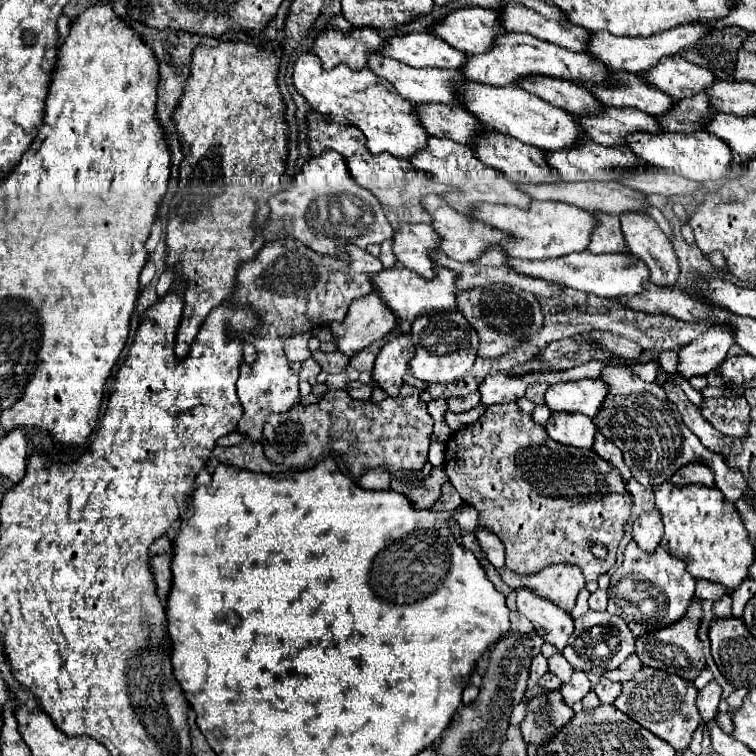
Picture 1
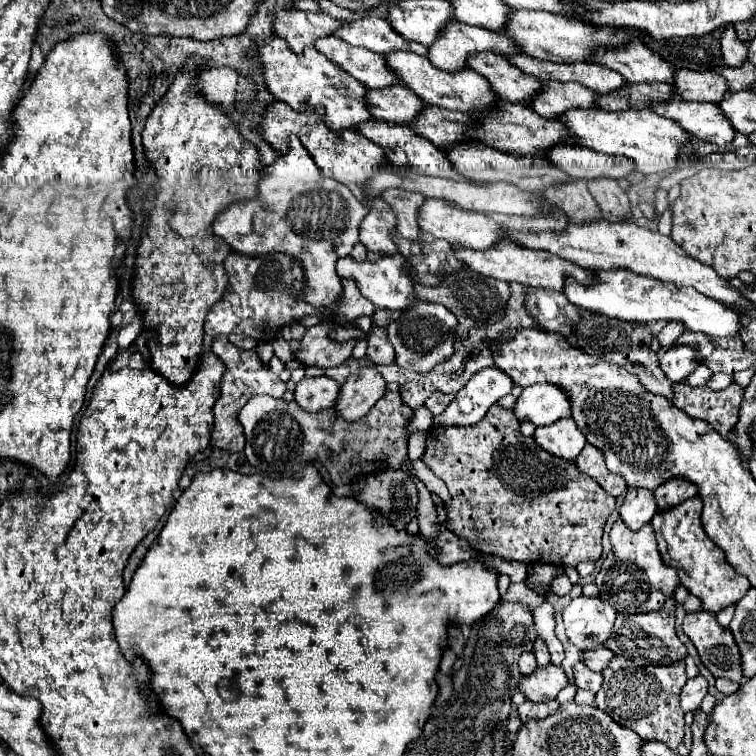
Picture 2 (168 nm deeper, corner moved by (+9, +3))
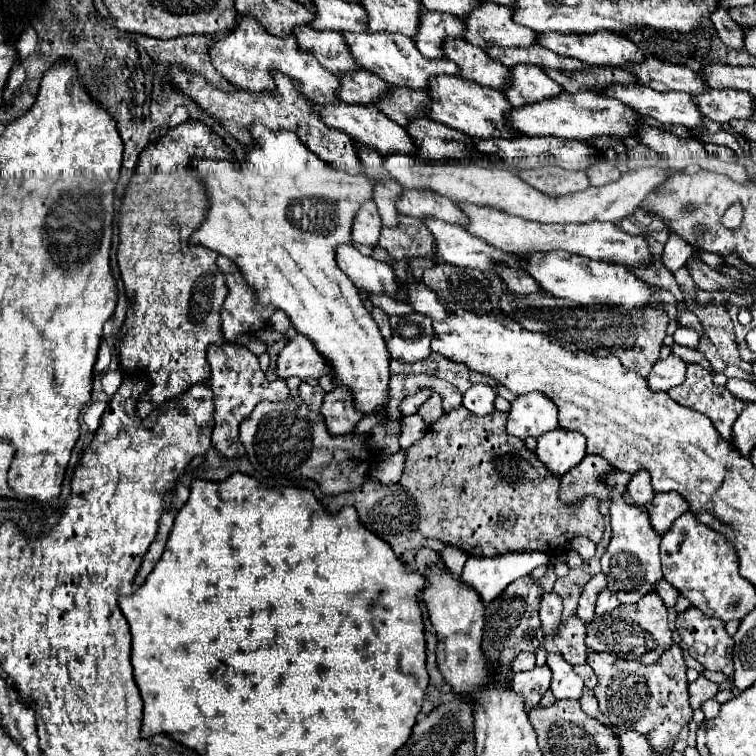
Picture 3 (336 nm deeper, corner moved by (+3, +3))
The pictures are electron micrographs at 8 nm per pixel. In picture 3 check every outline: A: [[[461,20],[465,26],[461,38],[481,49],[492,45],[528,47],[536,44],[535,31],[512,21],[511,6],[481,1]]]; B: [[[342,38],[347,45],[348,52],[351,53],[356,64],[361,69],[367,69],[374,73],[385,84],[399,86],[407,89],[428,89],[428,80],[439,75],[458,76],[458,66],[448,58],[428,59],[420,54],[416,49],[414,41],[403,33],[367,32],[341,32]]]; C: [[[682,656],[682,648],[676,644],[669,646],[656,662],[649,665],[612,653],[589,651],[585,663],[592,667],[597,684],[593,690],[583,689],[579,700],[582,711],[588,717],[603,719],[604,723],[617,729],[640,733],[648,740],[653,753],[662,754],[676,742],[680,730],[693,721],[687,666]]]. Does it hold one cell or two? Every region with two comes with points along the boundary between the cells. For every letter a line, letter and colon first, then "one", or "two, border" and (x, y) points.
A: one
B: one
C: two, border (593, 690), (598, 704), (602, 718)

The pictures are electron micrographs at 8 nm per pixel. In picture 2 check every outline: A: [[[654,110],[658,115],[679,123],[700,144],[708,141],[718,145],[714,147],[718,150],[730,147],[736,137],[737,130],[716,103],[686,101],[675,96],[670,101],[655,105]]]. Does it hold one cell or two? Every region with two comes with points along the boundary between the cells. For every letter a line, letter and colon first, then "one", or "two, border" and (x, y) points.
A: one

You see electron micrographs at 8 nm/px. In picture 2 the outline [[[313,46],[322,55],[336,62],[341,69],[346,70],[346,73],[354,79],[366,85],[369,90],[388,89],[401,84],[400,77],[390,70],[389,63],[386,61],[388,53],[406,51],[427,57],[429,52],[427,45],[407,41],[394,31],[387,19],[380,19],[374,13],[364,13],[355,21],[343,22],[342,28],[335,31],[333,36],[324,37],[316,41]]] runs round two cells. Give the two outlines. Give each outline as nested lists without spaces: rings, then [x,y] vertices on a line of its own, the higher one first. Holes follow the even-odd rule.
[[[364,13],[355,21],[343,22],[342,28],[335,31],[333,36],[346,41],[346,44],[360,46],[382,56],[406,51],[427,57],[429,52],[427,45],[407,41],[394,31],[387,19],[380,19],[374,13]]]
[[[336,36],[324,37],[313,46],[369,90],[388,89],[401,84],[400,77],[390,70],[386,56],[382,54],[346,44]]]

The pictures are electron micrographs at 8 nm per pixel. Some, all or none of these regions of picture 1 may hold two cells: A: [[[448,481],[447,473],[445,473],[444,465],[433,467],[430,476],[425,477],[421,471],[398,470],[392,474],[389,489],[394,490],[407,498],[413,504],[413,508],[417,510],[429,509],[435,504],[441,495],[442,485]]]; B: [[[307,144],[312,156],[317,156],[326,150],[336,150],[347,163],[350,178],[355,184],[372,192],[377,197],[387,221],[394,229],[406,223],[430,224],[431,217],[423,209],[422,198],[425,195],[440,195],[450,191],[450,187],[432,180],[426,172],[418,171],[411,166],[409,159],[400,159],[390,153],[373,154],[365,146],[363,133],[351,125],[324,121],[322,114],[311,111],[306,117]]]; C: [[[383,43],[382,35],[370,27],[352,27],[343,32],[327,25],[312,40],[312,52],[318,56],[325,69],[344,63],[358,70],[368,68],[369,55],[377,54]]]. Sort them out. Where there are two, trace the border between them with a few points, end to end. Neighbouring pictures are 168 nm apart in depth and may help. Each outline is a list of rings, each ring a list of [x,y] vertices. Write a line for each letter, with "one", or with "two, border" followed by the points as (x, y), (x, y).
A: one
B: one
C: one

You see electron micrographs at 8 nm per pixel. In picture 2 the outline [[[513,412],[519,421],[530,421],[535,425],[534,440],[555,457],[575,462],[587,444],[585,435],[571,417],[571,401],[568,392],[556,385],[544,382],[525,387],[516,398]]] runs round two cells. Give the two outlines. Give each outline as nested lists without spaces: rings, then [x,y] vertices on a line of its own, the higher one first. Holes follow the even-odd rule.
[[[547,382],[537,383],[522,390],[513,412],[519,421],[530,421],[535,427],[550,425],[571,417],[571,401],[564,389]]]
[[[572,417],[536,427],[533,437],[548,453],[574,462],[587,444],[585,435]]]

